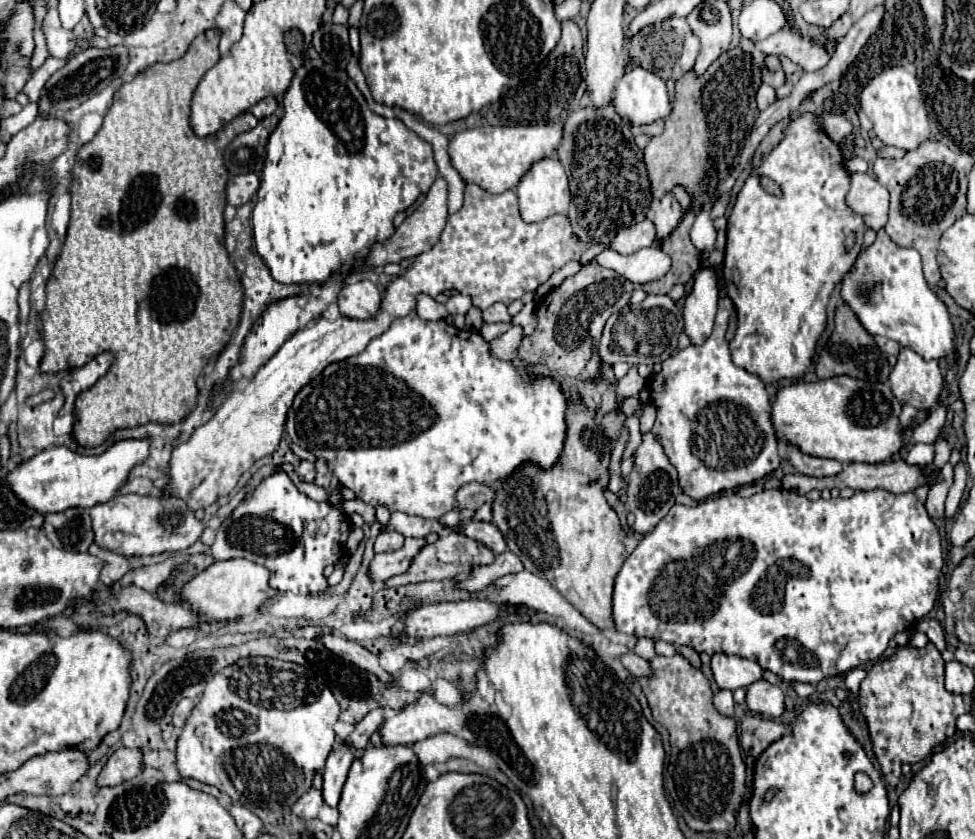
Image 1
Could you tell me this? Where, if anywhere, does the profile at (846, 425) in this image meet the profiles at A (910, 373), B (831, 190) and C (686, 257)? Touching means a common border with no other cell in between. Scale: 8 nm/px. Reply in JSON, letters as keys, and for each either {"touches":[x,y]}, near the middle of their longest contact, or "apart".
{"A":{"touches":[894,394]},"B":{"touches":[793,380]},"C":"apart"}

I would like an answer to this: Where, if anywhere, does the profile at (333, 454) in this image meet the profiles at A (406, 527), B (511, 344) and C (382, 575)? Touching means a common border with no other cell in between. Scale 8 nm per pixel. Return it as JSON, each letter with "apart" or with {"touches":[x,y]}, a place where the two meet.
{"A":{"touches":[414,514]},"B":{"touches":[496,357]},"C":"apart"}

